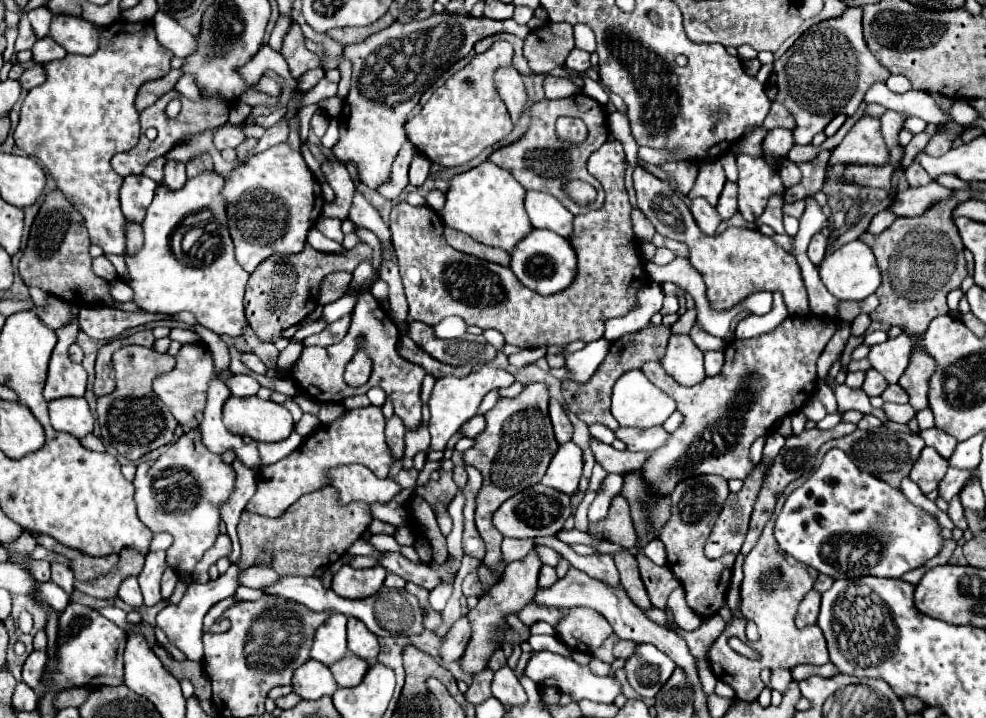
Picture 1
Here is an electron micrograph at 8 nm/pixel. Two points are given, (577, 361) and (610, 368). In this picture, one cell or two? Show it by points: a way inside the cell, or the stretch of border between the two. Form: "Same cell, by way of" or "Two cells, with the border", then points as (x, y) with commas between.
Two cells, with the border (567, 379), (578, 384), (587, 384), (596, 373), (606, 354), (608, 354), (611, 343)

